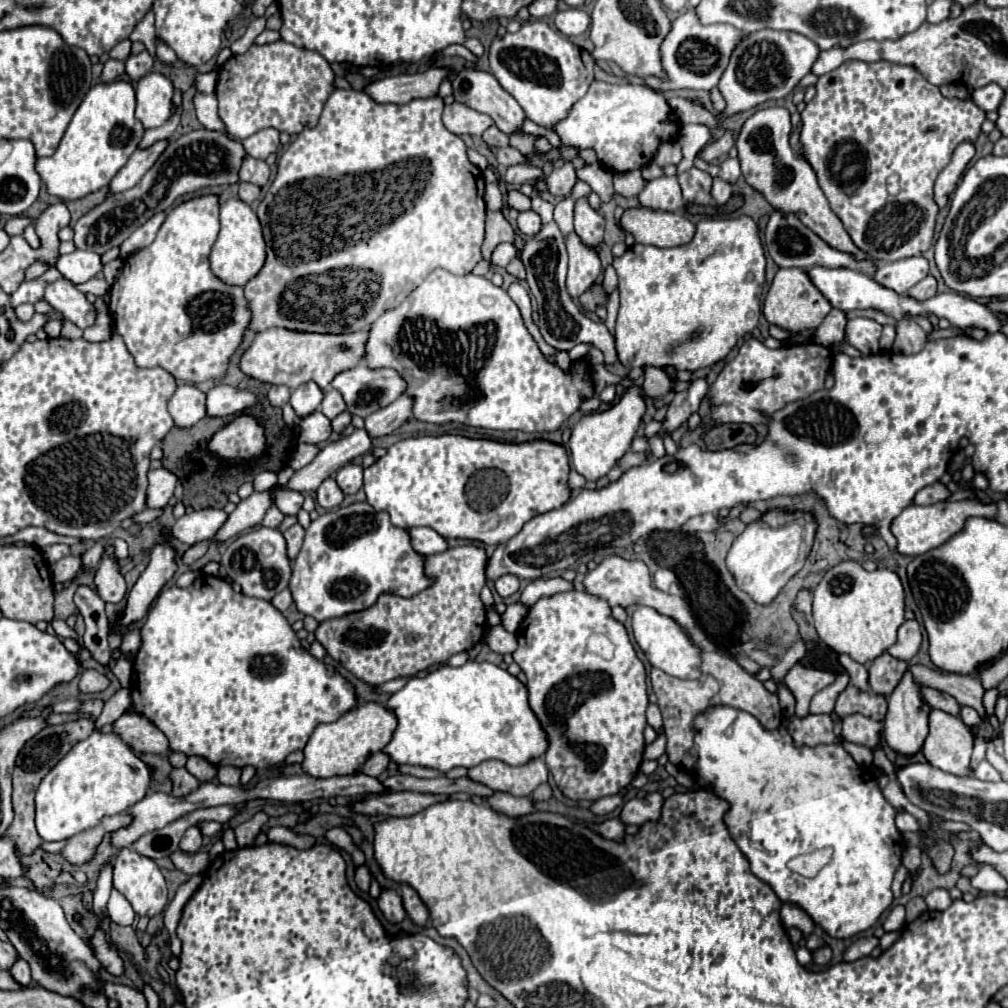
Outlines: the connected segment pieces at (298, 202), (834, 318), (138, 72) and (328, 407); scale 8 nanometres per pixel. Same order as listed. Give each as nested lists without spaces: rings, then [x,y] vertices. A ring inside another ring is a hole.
[[[334,90],[328,98],[316,128],[304,128],[296,140],[282,152],[278,160],[278,172],[264,200],[260,202],[256,216],[262,224],[266,242],[266,262],[262,270],[244,286],[244,298],[250,306],[250,330],[262,332],[268,328],[288,328],[298,332],[320,332],[320,334],[350,334],[366,330],[386,310],[396,308],[422,280],[434,270],[444,268],[452,274],[470,274],[472,268],[482,260],[480,246],[484,240],[484,178],[482,172],[470,164],[466,156],[466,144],[460,136],[448,132],[440,120],[444,102],[440,96],[418,98],[410,104],[378,104],[366,92],[356,90]]]
[[[832,310],[824,322],[818,326],[818,332],[814,334],[814,342],[822,346],[830,346],[834,342],[844,342],[844,326],[846,326],[846,316],[842,310]]]
[[[144,50],[144,52],[140,52],[140,54],[136,54],[136,56],[130,56],[130,58],[126,60],[126,74],[128,74],[128,78],[130,78],[132,82],[134,82],[134,80],[140,80],[144,74],[150,72],[152,64],[154,64],[154,58]]]
[[[330,388],[330,390],[326,390],[326,394],[324,394],[324,400],[322,400],[322,404],[320,404],[320,410],[322,410],[324,416],[328,416],[328,418],[332,420],[332,418],[336,418],[340,412],[346,410],[346,402],[344,402],[344,398],[342,398],[342,394],[340,394],[338,390]]]

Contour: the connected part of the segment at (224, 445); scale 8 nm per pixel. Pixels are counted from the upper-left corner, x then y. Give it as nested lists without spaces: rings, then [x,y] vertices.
[[[248,414],[236,416],[234,422],[214,434],[208,448],[228,462],[256,458],[264,452],[264,428]]]

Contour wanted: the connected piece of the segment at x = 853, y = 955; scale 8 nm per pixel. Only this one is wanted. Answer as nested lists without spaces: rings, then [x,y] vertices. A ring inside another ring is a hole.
[[[874,936],[858,938],[852,946],[848,946],[844,950],[844,960],[846,962],[854,962],[854,960],[860,960],[860,958],[866,958],[876,946],[878,946],[878,938],[874,938]]]

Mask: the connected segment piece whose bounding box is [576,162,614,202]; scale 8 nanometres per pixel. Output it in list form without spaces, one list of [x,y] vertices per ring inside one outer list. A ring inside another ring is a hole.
[[[600,162],[590,164],[586,168],[576,169],[576,173],[580,180],[590,184],[590,188],[600,196],[602,202],[608,202],[612,198],[612,194],[614,194],[614,188],[612,188],[614,174],[610,170],[606,170]]]

